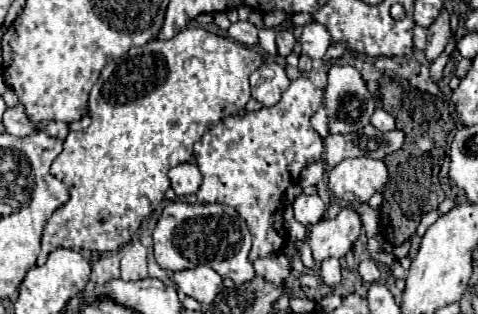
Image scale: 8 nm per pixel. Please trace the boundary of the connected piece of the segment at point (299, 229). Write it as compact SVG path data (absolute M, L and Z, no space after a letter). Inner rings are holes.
M291 204L284 207L283 218L288 237L300 244L305 238L307 227L295 220Z

